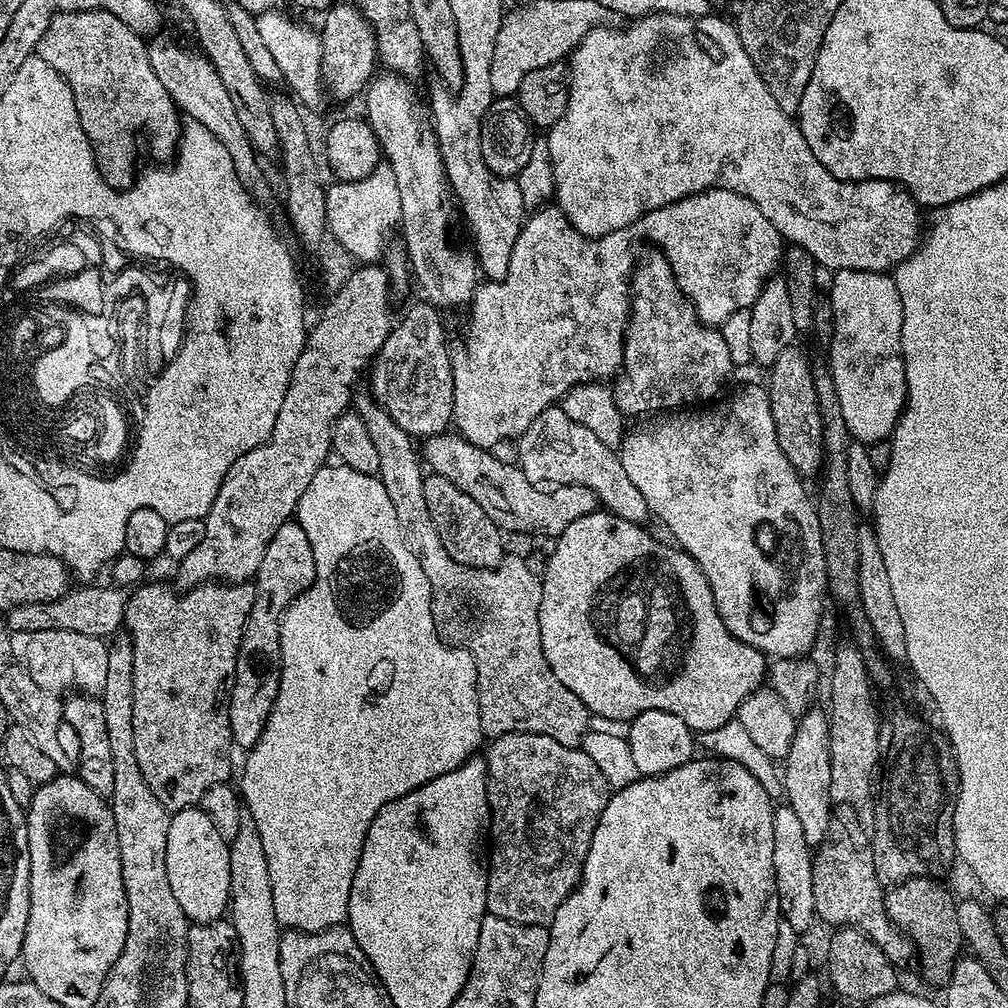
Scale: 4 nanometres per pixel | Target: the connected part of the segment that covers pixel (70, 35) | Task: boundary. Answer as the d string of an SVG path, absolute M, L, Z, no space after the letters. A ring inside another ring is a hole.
M98 10L89 12L58 12L53 16L50 26L44 34L38 49L42 62L54 66L58 74L70 86L74 94L74 106L82 122L82 130L96 156L96 165L100 176L112 188L121 190L129 187L138 175L136 168L136 139L144 135L148 139L148 148L157 156L157 161L168 162L175 157L180 147L182 131L182 113L176 103L166 94L166 86L158 82L154 66L150 66L148 44L145 37L134 34L126 22L118 22L114 14Z

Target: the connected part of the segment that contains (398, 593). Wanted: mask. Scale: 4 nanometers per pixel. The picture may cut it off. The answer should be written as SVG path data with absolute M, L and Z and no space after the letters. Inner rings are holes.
M322 470L322 471L320 471L320 472L319 472L319 473L318 473L318 474L314 474L314 478L313 478L313 479L312 479L312 480L311 480L311 482L310 482L310 486L306 486L306 494L302 494L302 498L301 498L301 499L300 499L300 501L299 501L299 502L298 502L298 506L297 506L297 507L296 507L296 515L295 515L295 517L294 517L294 520L295 520L295 523L298 523L298 524L300 524L300 525L301 525L301 526L302 526L302 530L306 530L306 538L310 538L310 550L314 550L314 566L315 566L315 567L316 567L316 580L315 580L315 582L313 582L313 584L312 584L312 585L310 585L310 587L309 587L309 588L307 588L307 589L306 589L306 590L305 590L305 591L304 591L304 593L302 593L302 595L301 595L301 596L297 596L297 597L296 597L296 599L295 599L295 600L293 600L293 602L292 602L292 605L291 605L291 606L290 606L290 607L288 607L288 609L286 609L286 610L285 610L285 611L284 611L284 617L283 617L283 618L282 618L282 622L281 622L281 623L280 623L280 685L279 685L279 686L278 686L278 698L277 698L277 699L276 699L276 701L275 701L275 702L274 702L274 706L273 706L273 707L272 707L272 713L271 713L271 714L270 714L270 718L269 718L269 719L268 719L268 721L267 721L267 722L266 722L266 730L262 730L262 738L261 738L261 739L260 739L260 741L259 741L259 742L258 742L258 743L257 743L257 744L256 744L256 745L254 745L254 747L252 747L252 748L250 748L250 749L247 749L247 752L246 752L246 755L245 755L245 756L248 756L248 757L246 757L246 758L245 758L245 760L244 760L244 773L242 773L242 774L241 774L241 776L240 776L240 784L239 784L239 783L238 783L238 792L239 792L239 795L240 795L240 796L241 796L241 797L242 797L242 802L243 802L243 805L244 805L244 806L245 806L245 807L246 807L246 808L247 808L247 809L248 809L248 807L250 807L250 808L256 808L256 809L254 809L254 810L252 810L252 809L250 809L250 810L251 810L251 812L250 812L250 815L251 815L251 817L252 817L252 821L253 821L253 822L254 822L254 826L255 826L255 827L256 827L256 829L257 829L257 830L258 830L258 838L262 838L262 850L266 850L266 866L270 866L270 886L271 886L271 887L272 887L272 889L273 889L273 890L274 890L274 914L275 914L275 915L276 915L276 917L277 917L277 918L278 918L278 922L279 922L279 923L280 923L280 926L281 926L281 929L284 929L284 930L291 930L291 931L293 931L293 932L321 932L321 931L322 931L322 930L326 930L326 929L327 929L327 928L335 928L335 927L337 927L337 926L340 926L340 925L343 925L343 924L344 924L344 923L345 923L345 921L347 921L347 919L348 919L348 899L349 899L349 898L350 898L350 886L351 886L351 885L352 885L352 883L353 883L353 882L354 882L354 870L358 870L358 862L359 862L359 861L360 861L360 855L361 855L361 854L362 854L362 846L363 846L363 845L364 845L364 839L365 839L365 838L366 838L366 834L367 834L367 833L368 833L368 831L369 831L369 830L370 830L370 822L374 822L374 814L378 814L378 810L382 810L382 806L386 806L386 802L394 802L394 801L395 801L395 800L397 800L397 799L398 799L398 798L402 798L402 797L403 797L403 796L405 796L405 795L406 795L406 794L410 794L410 793L411 793L411 792L413 792L413 791L414 791L414 790L418 790L418 789L419 789L419 788L420 788L420 787L422 787L422 785L423 785L423 784L425 784L425 783L426 783L426 782L430 782L430 781L431 781L431 780L433 780L433 779L434 779L434 778L438 778L438 777L439 777L439 776L441 776L441 775L442 775L442 774L450 774L450 770L458 770L458 766L462 766L462 765L463 765L463 764L465 764L465 763L466 763L466 762L467 762L467 760L470 760L470 759L472 759L472 757L473 757L473 756L475 756L475 755L477 755L477 752L478 752L478 749L479 749L479 748L476 748L476 747L478 747L478 746L479 746L479 744L480 744L480 740L481 740L481 741L482 741L482 733L481 733L481 731L480 731L480 722L479 722L479 694L478 694L478 692L477 692L477 689L476 689L476 668L475 668L475 660L474 660L474 658L473 658L473 657L472 657L472 655L471 655L471 653L469 653L469 652L468 652L468 650L466 650L466 649L464 649L464 648L453 648L453 647L449 647L449 646L447 646L447 645L446 645L446 644L443 644L443 643L441 643L441 640L440 640L440 638L439 638L439 635L438 635L438 633L437 633L437 632L436 632L436 630L435 630L435 624L434 624L434 618L433 618L433 617L432 617L432 616L431 616L431 600L432 600L432 598L431 598L431 588L430 588L430 582L429 582L429 581L428 581L428 579L427 579L427 578L426 578L426 574L425 574L425 573L424 573L424 571L423 571L423 570L422 570L422 566L421 566L421 565L420 565L420 563L419 563L419 562L418 562L418 558L417 558L417 557L416 557L416 556L415 556L415 555L414 555L414 554L413 554L413 553L412 553L412 551L411 551L411 550L410 550L410 546L409 546L409 545L408 545L408 544L407 544L407 543L406 543L406 541L404 541L404 535L403 535L403 534L402 534L402 530L401 530L401 529L400 529L400 527L399 527L399 526L398 526L398 518L397 518L397 517L396 517L396 515L395 515L395 514L394 514L394 502L390 502L390 494L386 494L386 486L382 486L382 482L381 482L381 481L380 481L380 477L379 477L379 475L374 475L374 476L371 476L371 475L370 475L370 474L362 474L362 473L361 473L361 472L349 472L349 471L347 471L347 470L339 470L339 471L340 471L340 472L328 472L328 471L329 471L329 470ZM279 808L284 808L284 812L285 812L285 816L284 816L284 820L285 820L285 821L284 821L284 820L272 820L272 812L276 812L276 811L278 811L278 810L279 810ZM295 815L296 815L296 816L324 816L324 817L322 817L322 818L321 818L321 820L320 820L320 824L321 824L321 825L320 825L320 824L292 824L292 823L294 823L294 822L295 822L295 820L296 820L296 816L295 816ZM323 827L324 827L324 828L357 828L357 832L356 832L356 836L324 836L324 828L323 828Z

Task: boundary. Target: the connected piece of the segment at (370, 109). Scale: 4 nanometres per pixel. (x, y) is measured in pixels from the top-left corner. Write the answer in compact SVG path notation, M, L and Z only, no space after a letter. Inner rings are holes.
M387 70L373 75L367 88L362 93L364 112L368 124L374 130L382 149L383 159L394 170L394 178L398 178L398 198L402 202L402 214L398 225L399 235L402 237L404 249L408 251L408 264L412 267L415 283L425 292L427 303L435 304L441 310L460 308L471 305L472 295L478 287L478 265L475 255L471 251L463 252L456 248L452 241L452 212L454 216L454 200L450 195L448 175L444 172L444 163L440 147L436 141L429 117L420 109L416 101L413 81L397 76Z

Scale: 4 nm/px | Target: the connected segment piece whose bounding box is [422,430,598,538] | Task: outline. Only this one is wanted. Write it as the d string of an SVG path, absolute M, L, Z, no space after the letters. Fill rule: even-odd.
M455 431L439 432L437 436L427 437L423 444L423 463L435 475L454 482L458 490L470 494L470 498L474 498L474 502L486 510L486 518L490 518L490 522L494 522L505 533L537 532L540 536L555 538L562 534L562 530L566 530L566 526L578 522L578 518L586 518L586 514L597 511L598 501L594 490L577 484L562 484L551 490L532 484L515 463L507 464L499 460L492 456L496 454L489 449L474 446Z

